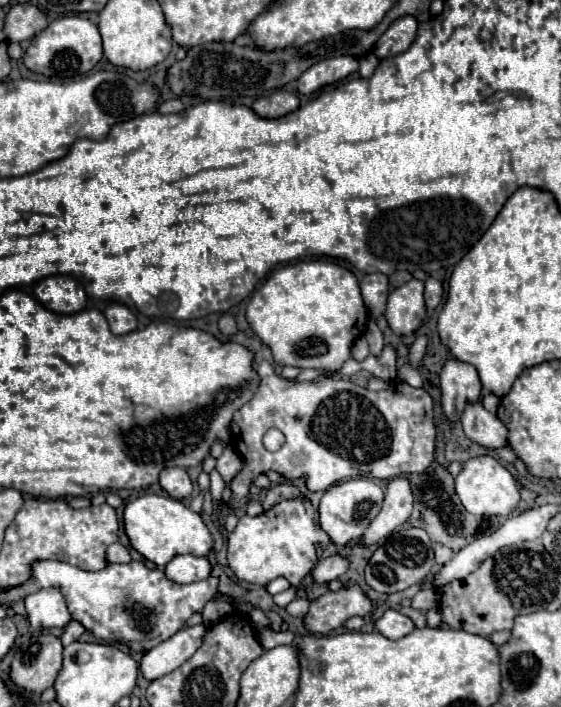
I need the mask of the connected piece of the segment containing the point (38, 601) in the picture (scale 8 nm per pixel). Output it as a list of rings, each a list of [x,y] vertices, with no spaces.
[[[40,589],[24,599],[28,621],[34,629],[54,629],[66,627],[72,619],[66,599],[58,589]]]

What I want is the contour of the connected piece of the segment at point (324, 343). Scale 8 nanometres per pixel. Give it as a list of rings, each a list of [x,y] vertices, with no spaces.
[[[296,261],[278,267],[264,281],[246,307],[246,319],[258,337],[272,349],[278,363],[296,365],[302,369],[340,369],[342,363],[350,359],[352,343],[366,331],[368,309],[362,301],[358,279],[350,269],[344,269],[332,261]]]

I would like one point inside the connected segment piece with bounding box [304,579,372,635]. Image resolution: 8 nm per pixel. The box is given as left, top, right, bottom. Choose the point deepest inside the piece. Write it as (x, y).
(332, 610)

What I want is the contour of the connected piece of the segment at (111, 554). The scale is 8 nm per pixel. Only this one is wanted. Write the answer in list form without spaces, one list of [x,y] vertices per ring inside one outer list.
[[[112,543],[106,549],[106,559],[108,559],[108,563],[128,563],[132,557],[126,551],[126,547],[122,547],[120,543]]]

